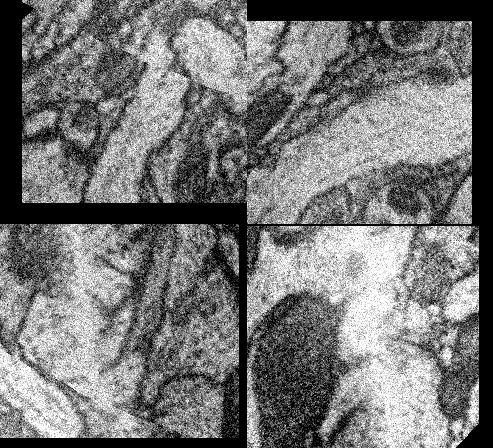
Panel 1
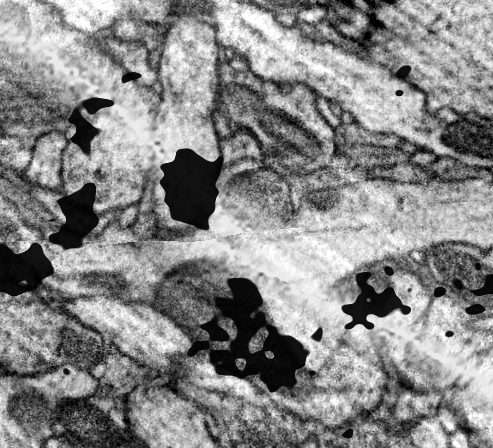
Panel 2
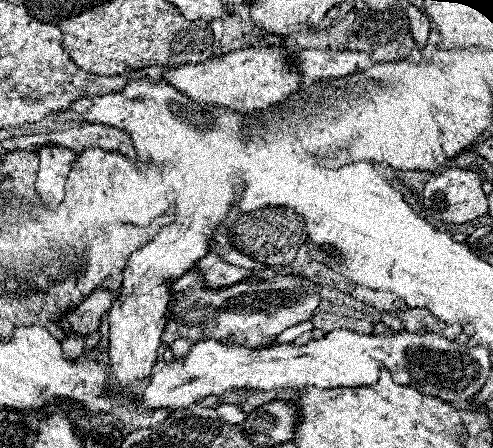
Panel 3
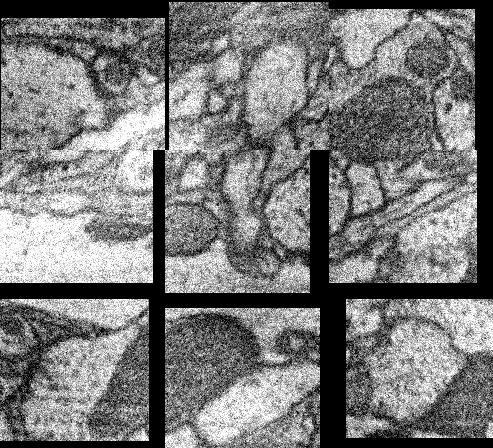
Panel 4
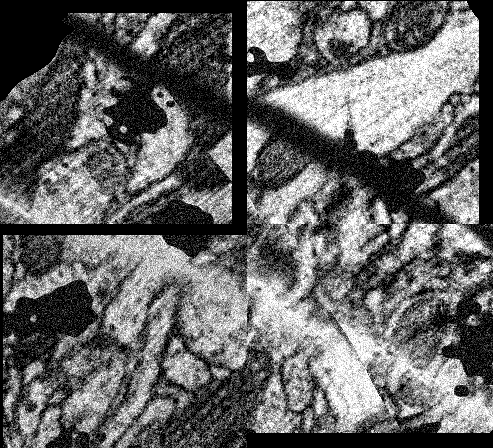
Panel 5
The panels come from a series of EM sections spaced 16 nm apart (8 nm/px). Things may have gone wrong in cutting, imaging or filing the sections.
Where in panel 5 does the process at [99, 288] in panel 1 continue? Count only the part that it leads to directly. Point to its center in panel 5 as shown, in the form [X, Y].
[177, 365]

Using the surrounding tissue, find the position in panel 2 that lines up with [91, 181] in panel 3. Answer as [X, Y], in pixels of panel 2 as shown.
[83, 172]

